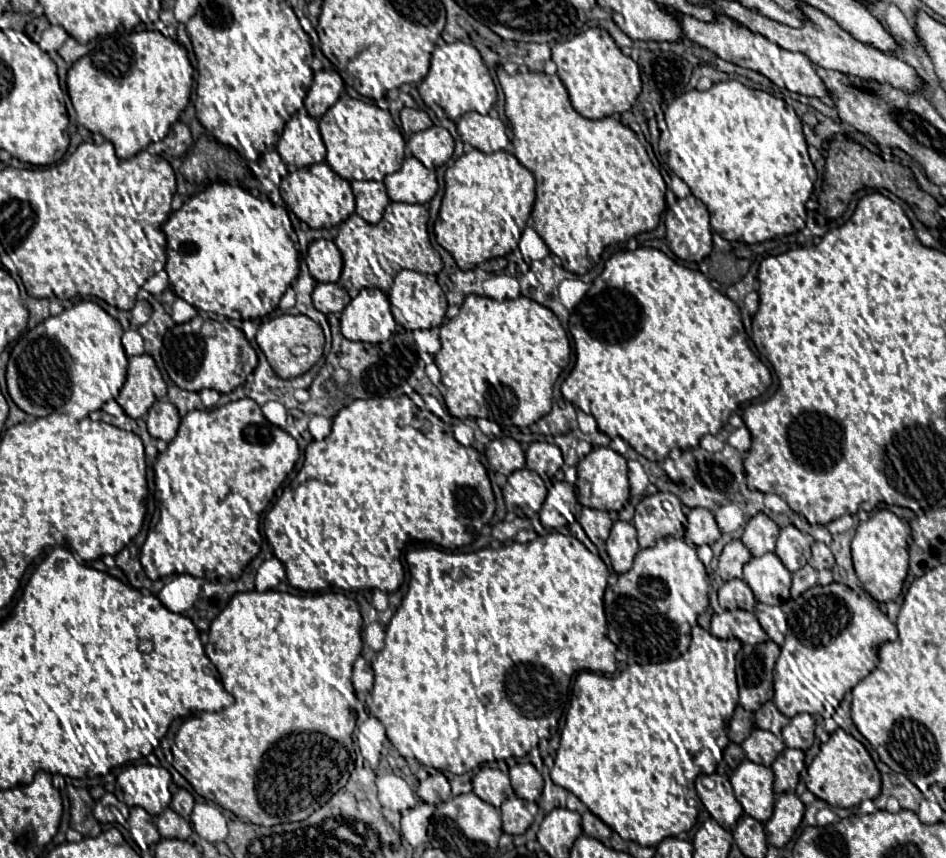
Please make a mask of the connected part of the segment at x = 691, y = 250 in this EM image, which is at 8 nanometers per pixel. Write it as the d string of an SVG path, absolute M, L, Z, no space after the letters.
M695 196L677 200L677 204L665 212L665 226L667 246L677 258L701 262L705 256L709 256L713 240L709 212L701 200Z

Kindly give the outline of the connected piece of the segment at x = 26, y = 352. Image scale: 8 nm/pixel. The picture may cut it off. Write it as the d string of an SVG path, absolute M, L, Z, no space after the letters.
M79 302L79 304L71 306L69 310L65 310L63 314L51 316L51 318L43 320L43 322L37 324L33 330L27 330L27 332L17 340L17 344L15 344L13 350L11 350L11 358L9 358L9 364L7 364L7 390L9 390L9 396L13 398L13 402L15 402L23 412L27 412L27 414L31 414L31 416L35 416L35 418L49 416L53 410L59 412L59 414L69 416L71 422L79 422L79 420L87 418L91 412L99 410L107 400L117 398L117 394L119 394L121 386L123 386L123 382L125 382L125 374L127 374L127 354L125 354L125 350L123 350L121 336L123 336L121 324L119 324L113 316L109 316L109 314L107 314L99 304L95 304L95 302Z

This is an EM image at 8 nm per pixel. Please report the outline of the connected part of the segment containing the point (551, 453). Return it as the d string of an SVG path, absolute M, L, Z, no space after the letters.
M533 442L529 446L525 458L527 458L527 468L537 472L545 482L551 482L551 478L564 465L561 450L555 444L549 444L549 442Z

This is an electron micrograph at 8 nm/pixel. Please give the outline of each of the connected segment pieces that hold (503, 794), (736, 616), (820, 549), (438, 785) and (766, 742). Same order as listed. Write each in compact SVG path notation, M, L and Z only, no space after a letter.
M483 768L473 776L473 792L483 798L485 802L491 802L497 810L501 802L513 792L509 784L509 776L501 770Z
M725 610L723 614L715 614L711 618L711 634L723 640L735 638L743 644L759 644L769 640L755 614L747 610Z
M813 542L811 552L813 552L813 556L811 556L809 564L811 564L815 570L831 570L831 568L835 566L833 552L829 550L827 544L823 544L823 542Z
M435 772L435 774L431 774L427 780L423 780L423 782L419 784L417 794L419 794L421 800L425 800L425 802L429 802L429 804L437 804L437 802L449 800L451 788L449 788L447 778L445 778L441 772Z
M755 728L751 732L751 736L741 744L741 748L745 750L745 754L751 762L771 766L773 760L785 750L785 744L775 734Z

